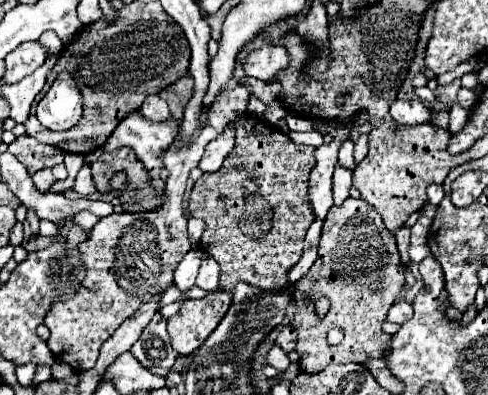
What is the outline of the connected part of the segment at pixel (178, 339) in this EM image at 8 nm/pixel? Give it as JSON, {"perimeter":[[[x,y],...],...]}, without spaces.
{"perimeter":[[[213,291],[201,301],[185,301],[177,315],[167,321],[171,347],[179,355],[191,355],[221,323],[231,295],[227,291]]]}

